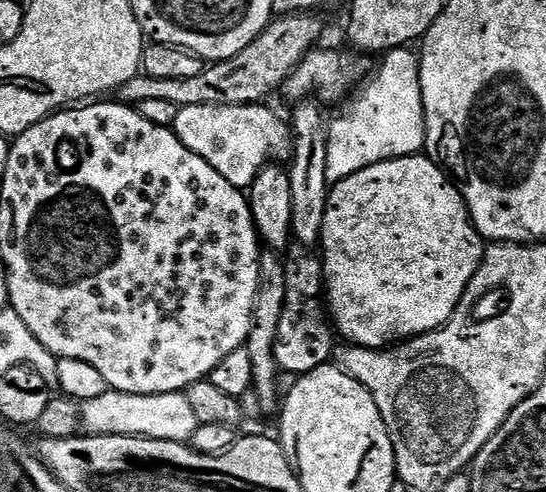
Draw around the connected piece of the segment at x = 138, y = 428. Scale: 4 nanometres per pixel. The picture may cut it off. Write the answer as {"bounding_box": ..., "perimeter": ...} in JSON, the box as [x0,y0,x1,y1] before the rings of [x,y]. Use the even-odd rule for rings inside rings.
{"bounding_box":[79,390,199,444],"perimeter":[[[103,390],[97,398],[82,401],[79,418],[82,431],[89,436],[144,436],[187,444],[199,429],[189,398],[181,392],[142,396]]]}

